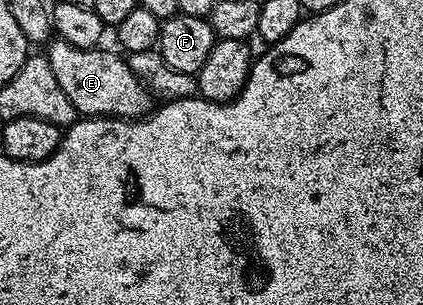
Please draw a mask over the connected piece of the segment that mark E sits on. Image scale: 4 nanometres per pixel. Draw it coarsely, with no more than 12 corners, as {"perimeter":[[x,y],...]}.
{"perimeter":[[54,40],[50,67],[78,114],[148,117],[154,94],[120,52]]}

